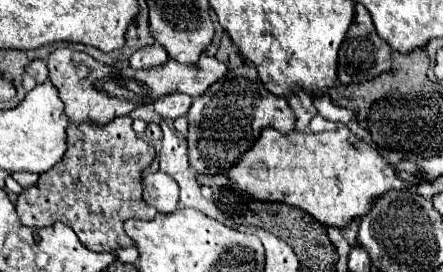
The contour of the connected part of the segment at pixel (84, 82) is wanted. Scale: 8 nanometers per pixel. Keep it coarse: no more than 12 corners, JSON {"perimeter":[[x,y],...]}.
{"perimeter":[[52,51],[50,81],[70,121],[114,117],[170,93],[200,97],[226,73],[196,65],[116,67]]}

